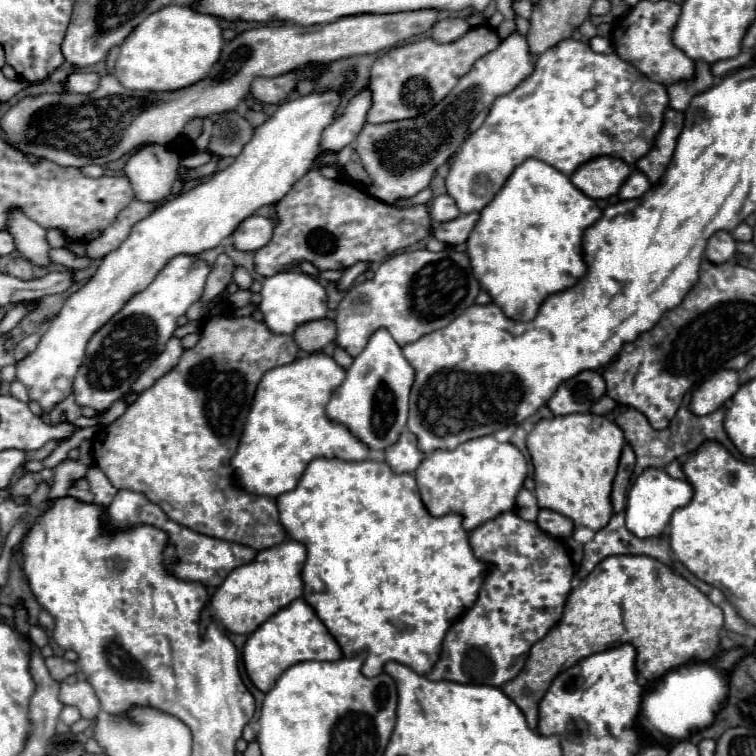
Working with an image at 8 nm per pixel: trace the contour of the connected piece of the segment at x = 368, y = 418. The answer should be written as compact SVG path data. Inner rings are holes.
M379 328L369 338L365 350L353 358L345 380L327 404L327 416L345 424L371 450L383 450L399 438L399 432L403 432L407 424L407 402L413 386L413 374L415 370L405 360L399 344L385 328Z

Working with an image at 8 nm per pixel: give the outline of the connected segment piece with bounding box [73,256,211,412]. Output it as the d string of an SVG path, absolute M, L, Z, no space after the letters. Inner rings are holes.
M175 256L143 292L135 294L105 326L95 332L95 336L91 336L85 360L73 380L73 396L81 408L87 406L95 412L105 412L113 402L131 392L133 382L163 352L167 340L173 336L177 318L201 298L209 272L211 266L199 256Z

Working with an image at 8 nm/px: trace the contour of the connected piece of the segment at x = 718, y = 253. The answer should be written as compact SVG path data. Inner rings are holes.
M719 230L711 236L711 240L707 242L707 250L705 256L713 262L713 264L723 264L727 260L731 260L735 256L735 240L729 232Z

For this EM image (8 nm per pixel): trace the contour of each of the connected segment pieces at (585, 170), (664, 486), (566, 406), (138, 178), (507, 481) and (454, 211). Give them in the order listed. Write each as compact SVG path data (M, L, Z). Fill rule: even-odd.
M599 156L587 164L581 164L571 174L571 182L589 198L599 200L615 196L629 174L631 166L623 164L623 160L613 156Z
M647 468L641 476L637 476L637 480L629 490L625 508L625 526L637 538L653 538L653 536L661 538L669 526L673 510L689 504L691 496L693 488L687 480L675 480L665 470Z
M581 372L563 382L555 396L549 400L549 408L555 416L589 412L591 406L605 394L605 380L599 372Z
M153 144L141 148L125 164L125 176L131 180L139 202L163 202L171 196L171 186L177 180L179 156L167 146Z
M481 436L459 444L455 450L435 450L415 470L417 488L425 508L433 516L451 512L463 514L463 528L475 530L487 520L513 510L515 496L528 476L527 460L517 446L497 442L495 436Z
M443 194L443 196L433 198L433 202L431 202L431 218L435 222L449 222L449 220L457 218L459 214L461 212L459 212L455 200L451 200L451 196Z

